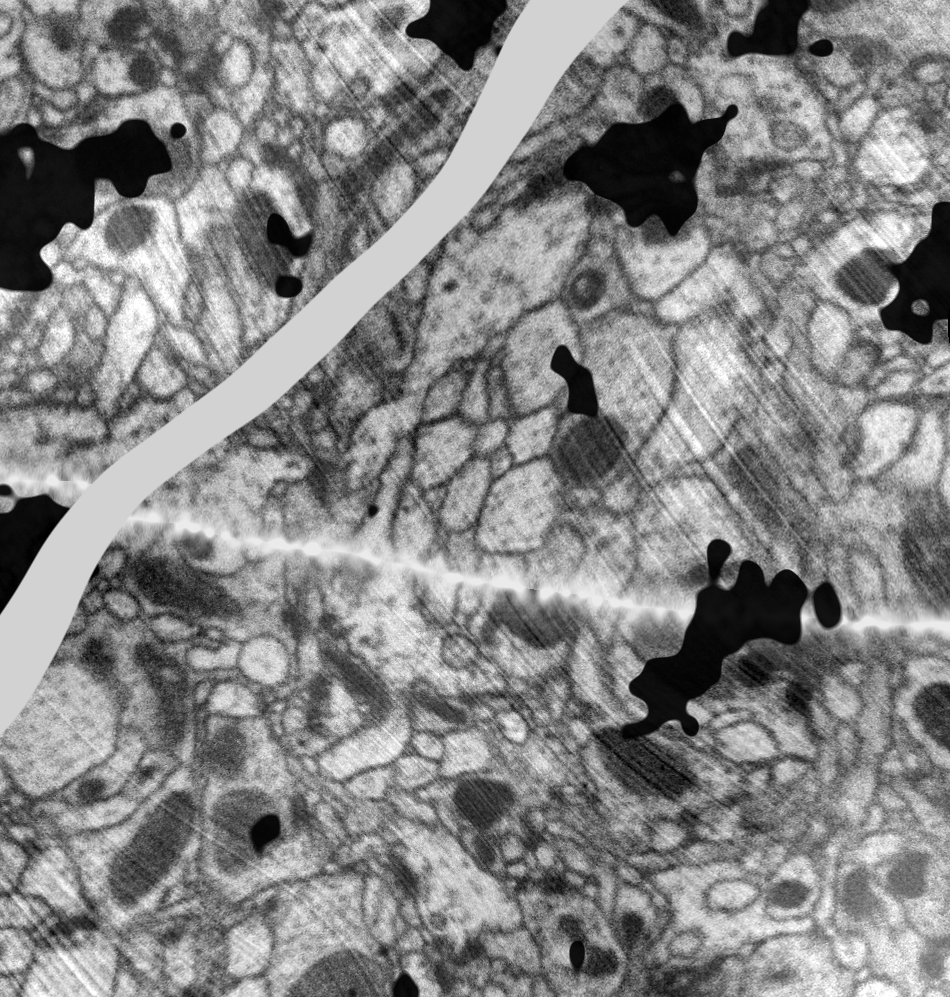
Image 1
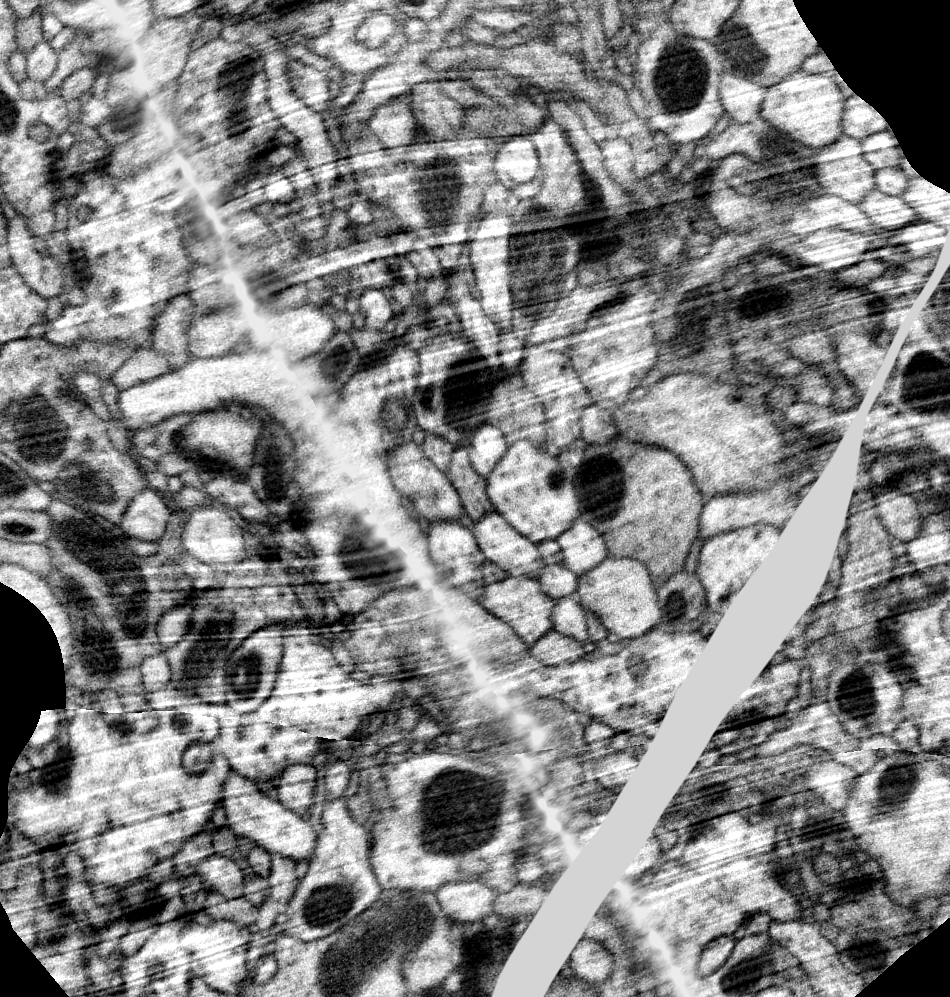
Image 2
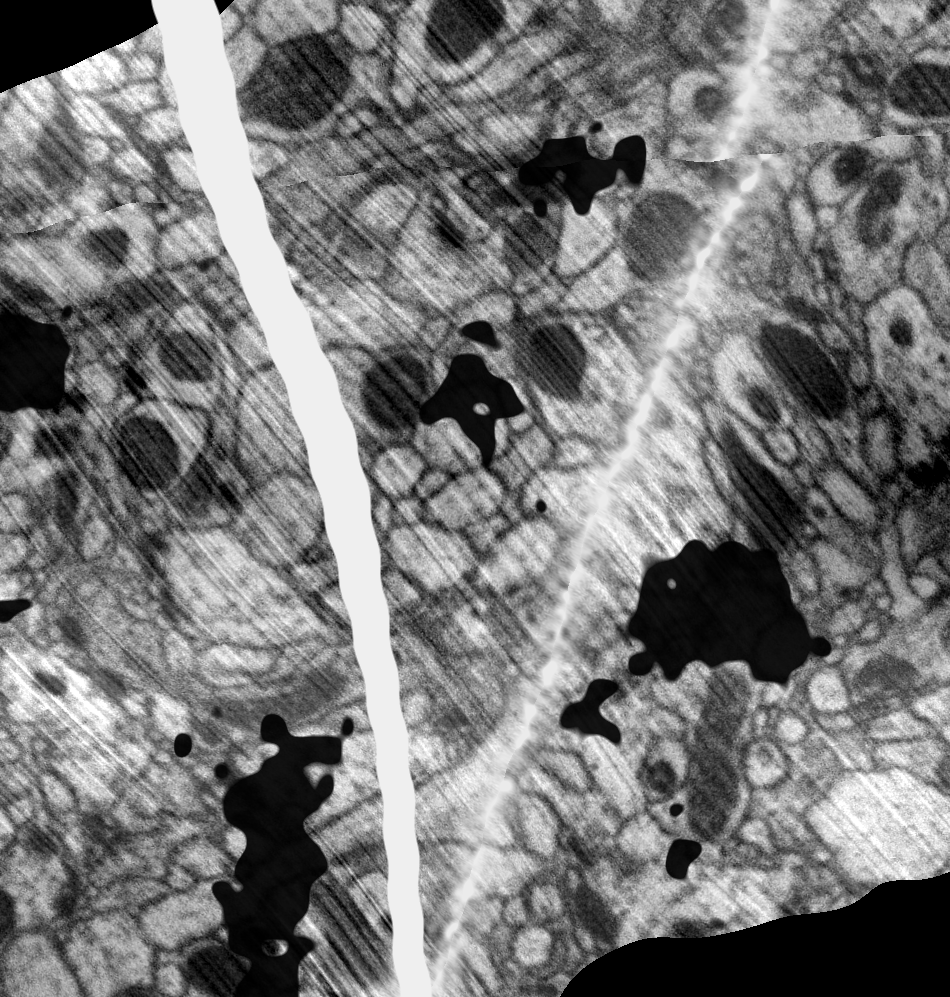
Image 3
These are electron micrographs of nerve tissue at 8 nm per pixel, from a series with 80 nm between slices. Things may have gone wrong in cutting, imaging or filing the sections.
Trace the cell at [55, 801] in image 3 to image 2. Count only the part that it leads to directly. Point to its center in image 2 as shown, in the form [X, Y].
[714, 954]

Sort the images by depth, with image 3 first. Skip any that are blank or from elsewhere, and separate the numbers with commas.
3, 1, 2

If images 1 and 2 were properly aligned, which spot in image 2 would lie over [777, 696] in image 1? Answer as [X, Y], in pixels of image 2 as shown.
[567, 188]

